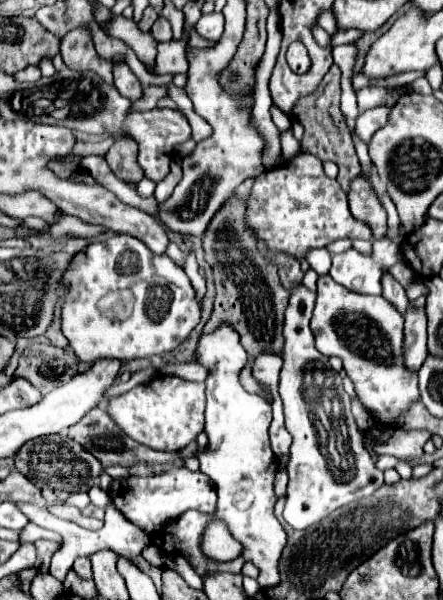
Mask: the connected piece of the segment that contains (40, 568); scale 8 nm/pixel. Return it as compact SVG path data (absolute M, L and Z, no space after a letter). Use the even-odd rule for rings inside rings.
M37 540L37 542L35 542L35 548L37 548L37 564L35 564L35 570L37 570L37 572L47 572L47 570L49 570L51 556L59 550L59 542Z

